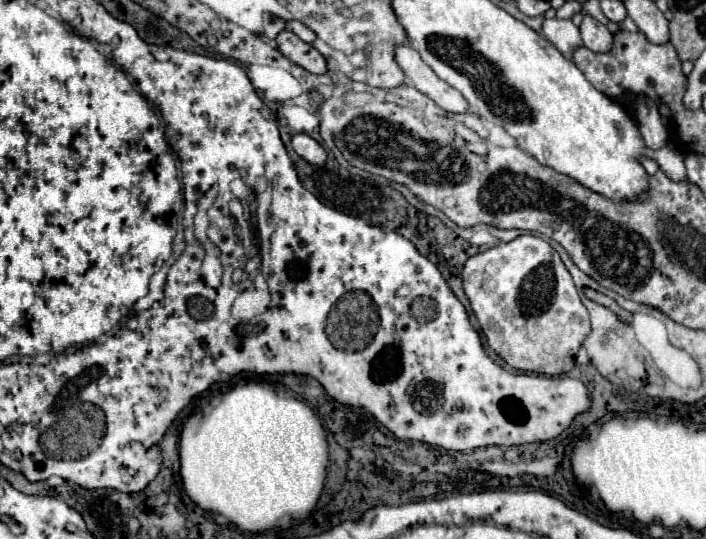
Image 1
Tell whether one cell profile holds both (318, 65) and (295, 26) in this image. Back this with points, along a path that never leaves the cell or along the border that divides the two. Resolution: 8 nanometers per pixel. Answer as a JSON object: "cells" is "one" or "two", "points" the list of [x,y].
{"cells":"two","points":[[286,28],[289,28],[293,33],[295,33],[295,35],[297,35],[297,37],[300,37],[303,41],[305,41],[305,43],[312,44]]}

